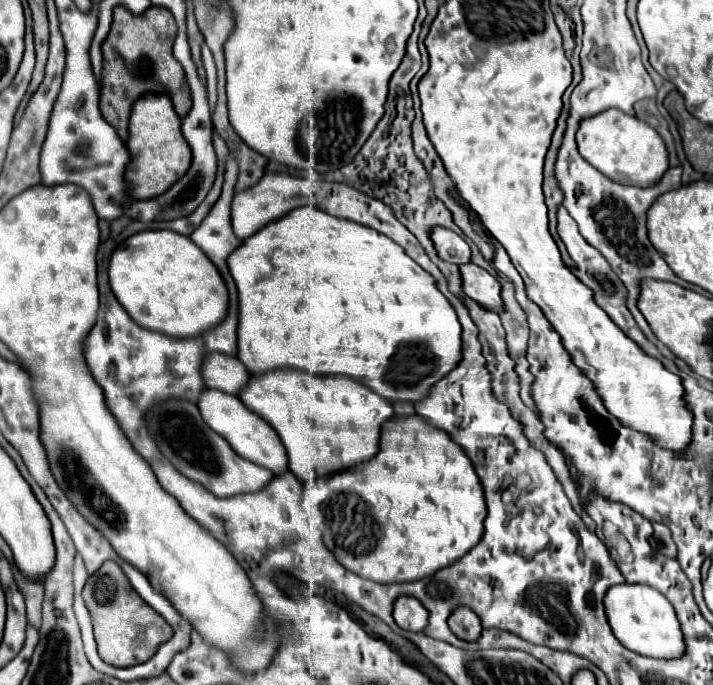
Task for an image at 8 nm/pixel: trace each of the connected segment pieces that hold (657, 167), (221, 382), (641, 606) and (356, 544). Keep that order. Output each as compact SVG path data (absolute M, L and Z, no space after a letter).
M616 108L604 110L592 118L584 118L576 132L576 144L588 164L618 184L646 188L662 178L662 174L668 170L668 152L658 132L636 116L628 116Z
M210 352L210 356L204 358L200 374L206 388L216 388L226 394L238 394L250 378L248 370L236 356L222 352Z
M618 584L612 586L604 598L606 616L614 636L636 654L658 658L658 660L674 660L680 658L686 650L684 636L680 630L680 622L672 604L656 592L652 586L644 584Z
M418 414L386 420L380 432L378 454L356 468L304 484L302 504L310 524L322 532L322 540L336 560L354 574L380 584L414 582L432 576L462 558L484 534L486 502L472 462L444 430L432 428Z

